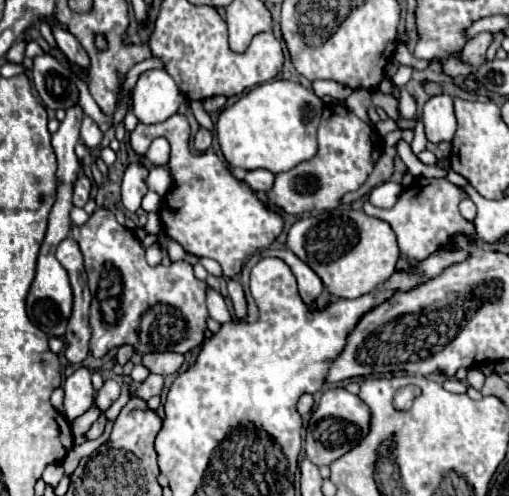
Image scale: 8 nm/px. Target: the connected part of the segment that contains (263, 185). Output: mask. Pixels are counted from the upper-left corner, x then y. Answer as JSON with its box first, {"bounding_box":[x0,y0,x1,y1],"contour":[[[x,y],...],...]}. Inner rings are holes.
{"bounding_box":[246,169,274,191],"contour":[[[254,169],[246,173],[246,183],[254,189],[254,191],[270,191],[274,185],[274,173],[266,171],[266,169]]]}

